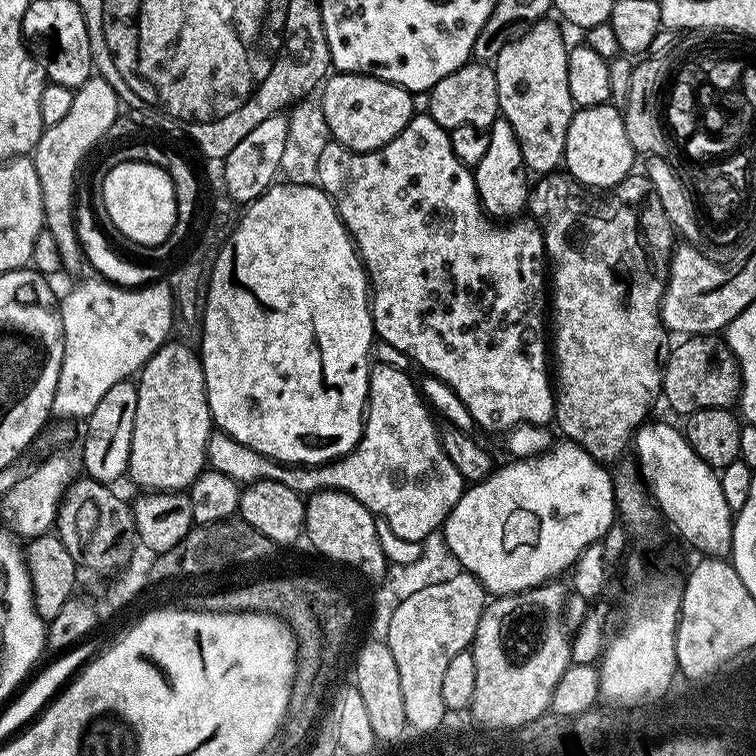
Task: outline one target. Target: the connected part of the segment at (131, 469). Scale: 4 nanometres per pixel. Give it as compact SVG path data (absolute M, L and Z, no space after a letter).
M175 342L163 344L145 362L144 367L140 369L136 389L138 390L138 410L134 410L134 434L130 442L130 458L128 459L128 471L126 473L127 479L132 479L140 487L140 490L147 490L149 493L178 492L191 489L192 483L199 478L201 472L205 471L208 458L208 439L212 437L214 431L212 412L208 409L208 391L204 385L204 367L200 365L199 355L193 349L191 352L184 344L175 344Z

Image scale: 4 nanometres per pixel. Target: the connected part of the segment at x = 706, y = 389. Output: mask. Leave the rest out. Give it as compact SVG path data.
M701 334L681 339L681 344L667 353L662 364L662 400L665 400L680 418L692 412L711 408L731 409L740 393L740 371L725 341L712 334Z

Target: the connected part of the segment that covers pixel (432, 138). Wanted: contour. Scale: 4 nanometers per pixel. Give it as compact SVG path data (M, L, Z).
M416 114L416 115L413 115L413 118L412 118L412 120L411 120L411 122L410 122L410 123L408 123L408 124L407 124L407 125L406 125L406 126L405 126L405 128L404 128L404 129L403 129L403 130L401 130L401 132L399 132L399 134L397 134L397 136L395 136L395 137L394 137L394 138L393 138L393 139L392 139L392 141L390 141L390 142L389 142L389 143L388 143L388 144L387 144L387 145L386 145L386 146L382 146L382 147L381 147L381 148L376 148L376 149L374 149L374 151L373 151L373 152L354 152L354 151L352 151L352 149L350 149L350 148L348 148L348 147L347 147L347 146L346 146L346 145L344 145L344 144L340 144L340 143L337 143L337 142L330 142L330 143L328 143L328 145L327 145L327 146L326 146L326 150L322 150L322 154L321 154L321 156L319 156L319 158L318 158L318 184L319 184L319 187L321 187L321 188L323 188L323 190L324 190L324 192L325 192L325 193L326 193L326 195L327 195L327 196L328 196L328 197L329 197L329 198L330 198L330 199L332 199L332 202L333 202L333 204L335 204L335 206L336 206L336 212L337 212L337 213L338 213L338 214L339 214L339 216L340 216L340 220L341 220L341 222L342 222L342 223L343 223L343 224L344 224L344 227L345 227L345 228L347 228L347 230L348 230L348 234L349 234L349 236L351 236L351 237L352 237L352 239L353 239L353 241L354 241L354 243L355 243L355 245L356 245L356 247L357 247L357 249L358 249L358 251L359 251L359 253L360 253L360 258L361 258L361 260L363 260L363 261L364 261L364 267L365 267L365 269L366 269L366 271L367 271L367 273L368 273L368 279L369 279L369 281L370 281L370 292L371 292L371 296L370 296L370 307L371 307L371 310L372 310L372 327L373 327L373 329L374 329L374 332L375 332L375 335L376 335L376 336L377 336L377 337L379 337L379 339L380 339L380 340L385 340L385 341L386 341L386 342L390 342L390 346L394 346L394 347L395 347L395 348L396 348L396 349L397 349L397 350L402 350L402 354L406 354L406 355L407 355L407 356L408 356L408 358L409 358L409 361L411 361L411 363L412 363L412 364L413 364L413 365L416 365L416 364L421 364L421 366L422 366L422 367L424 367L424 369L423 369L423 371L424 371L424 372L425 372L425 373L427 373L427 375L430 375L430 376L437 376L437 378L439 378L439 379L440 379L440 380L441 380L441 381L442 381L442 382L446 382L446 383L447 383L447 384L448 384L448 385L449 385L449 386L450 386L450 390L454 390L454 394L458 394L458 398L462 398L462 402L463 402L463 403L464 403L464 405L465 405L465 406L466 406L466 410L470 410L470 414L471 414L471 415L472 415L472 418L473 418L473 421L475 421L475 423L476 423L476 424L477 424L477 425L479 425L479 427L480 427L480 424L481 424L481 426L482 426L482 427L484 427L484 428L505 428L505 430L511 430L511 429L513 429L513 428L515 428L515 427L516 427L516 426L517 426L517 425L520 425L520 424L539 424L539 425L547 425L547 424L548 424L548 423L549 423L549 421L551 421L551 420L552 420L552 419L553 419L553 416L554 416L554 384L553 384L553 381L552 381L552 380L551 380L551 379L550 379L550 356L549 356L549 353L548 353L548 352L547 352L547 351L546 351L546 336L545 336L545 340L544 340L544 324L545 324L545 328L546 328L546 253L545 253L545 251L544 251L544 235L543 235L543 234L541 234L541 233L540 233L540 229L539 229L539 227L537 227L537 225L536 225L536 224L535 224L535 223L532 223L532 222L527 222L527 223L528 223L528 224L516 224L516 223L520 223L520 222L514 222L514 223L511 223L511 224L514 224L514 225L512 225L512 226L511 226L511 227L510 227L510 228L492 228L492 226L491 226L491 224L490 224L490 223L492 223L492 222L491 222L491 221L490 221L490 220L489 220L489 217L488 217L488 216L487 216L487 215L486 215L486 213L485 213L485 211L484 211L484 209L483 209L483 208L481 208L481 207L480 207L480 195L479 195L479 194L478 194L478 193L476 193L476 178L475 178L475 175L474 175L474 172L473 172L473 169L470 169L470 168L467 168L467 166L466 166L466 165L464 165L464 164L463 164L463 163L462 163L462 162L458 162L458 158L457 158L457 157L456 157L456 155L455 155L455 154L454 154L454 150L453 150L453 149L452 149L452 147L451 147L451 146L450 146L450 138L449 138L449 137L448 137L448 133L449 133L449 129L447 129L447 128L443 128L443 127L442 127L442 126L438 126L438 122L434 122L434 118L433 118L433 117L432 117L432 116L429 116L429 115L427 115L427 114L421 114L421 116L420 116L420 114Z

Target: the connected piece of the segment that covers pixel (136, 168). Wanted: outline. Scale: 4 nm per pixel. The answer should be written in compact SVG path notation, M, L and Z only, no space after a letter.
M126 160L104 176L104 185L98 193L104 206L104 216L136 246L169 243L176 225L176 199L171 175L159 164L145 164L142 160Z

